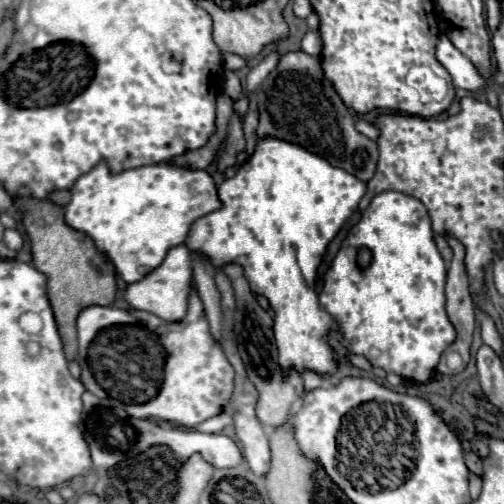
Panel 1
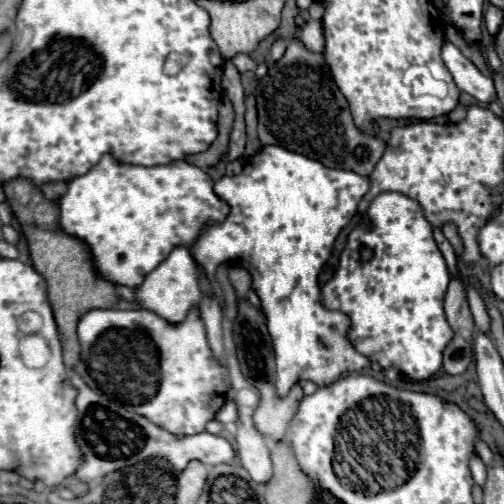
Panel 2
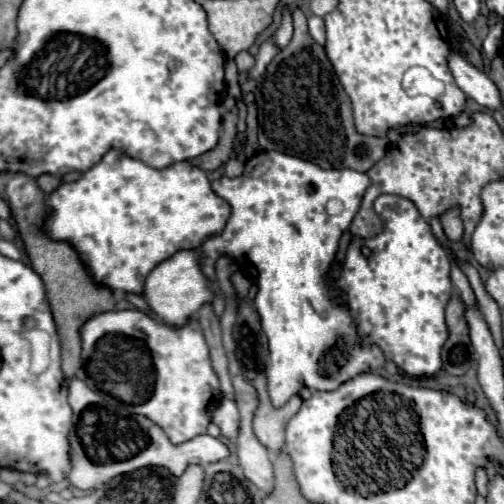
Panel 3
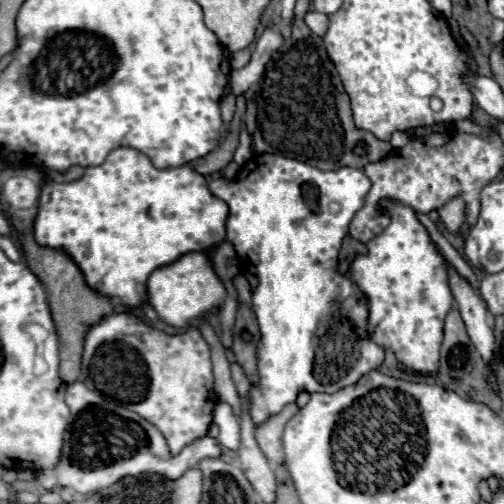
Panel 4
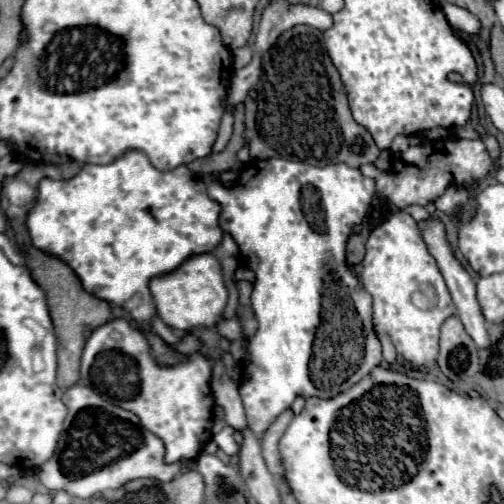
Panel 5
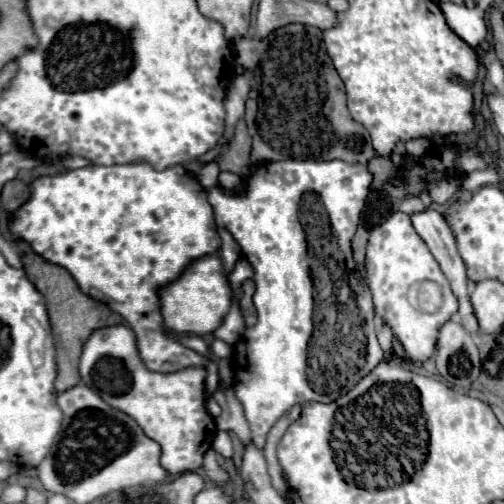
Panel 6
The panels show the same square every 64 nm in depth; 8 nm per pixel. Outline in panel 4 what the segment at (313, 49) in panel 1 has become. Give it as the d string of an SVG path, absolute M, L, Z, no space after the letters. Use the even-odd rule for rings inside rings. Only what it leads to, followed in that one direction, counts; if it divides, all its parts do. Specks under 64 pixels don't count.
M308 10L304 14L304 22L308 24L308 28L312 32L316 32L318 36L324 36L324 32L328 30L328 16L322 14L322 12L316 12L316 10Z

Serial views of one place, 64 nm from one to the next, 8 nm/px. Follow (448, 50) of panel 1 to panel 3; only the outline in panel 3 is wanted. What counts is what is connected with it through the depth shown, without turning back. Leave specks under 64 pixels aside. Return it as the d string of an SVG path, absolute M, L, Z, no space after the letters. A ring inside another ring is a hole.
M458 52L450 54L450 70L456 78L456 84L462 88L462 92L476 100L480 106L484 106L490 112L502 110L502 100L496 84L478 68L468 64Z

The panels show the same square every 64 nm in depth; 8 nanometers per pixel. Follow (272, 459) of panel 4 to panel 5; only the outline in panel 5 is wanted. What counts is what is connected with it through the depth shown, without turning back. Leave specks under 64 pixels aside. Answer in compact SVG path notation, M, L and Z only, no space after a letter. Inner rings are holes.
M292 410L288 412L282 412L274 424L268 428L268 432L264 432L264 440L260 442L262 444L262 454L264 454L264 460L266 460L266 466L268 470L278 476L278 480L284 480L284 468L282 468L282 462L280 462L280 454L278 454L278 440L280 436L286 432L290 420L294 418Z

